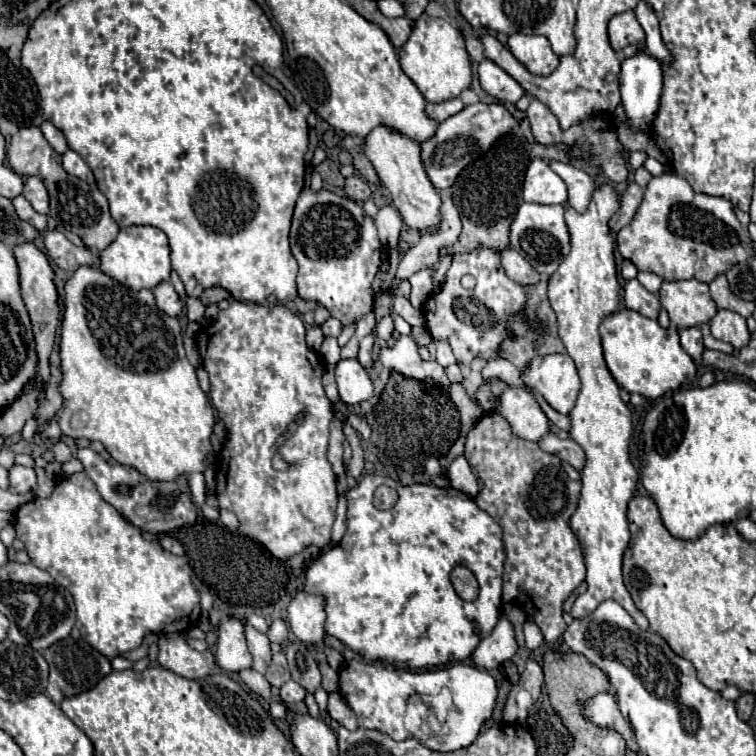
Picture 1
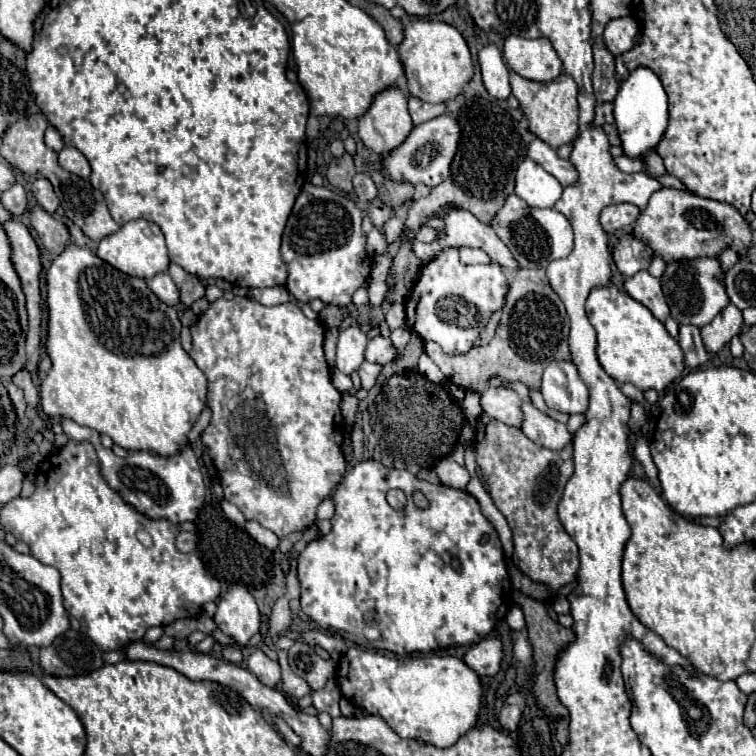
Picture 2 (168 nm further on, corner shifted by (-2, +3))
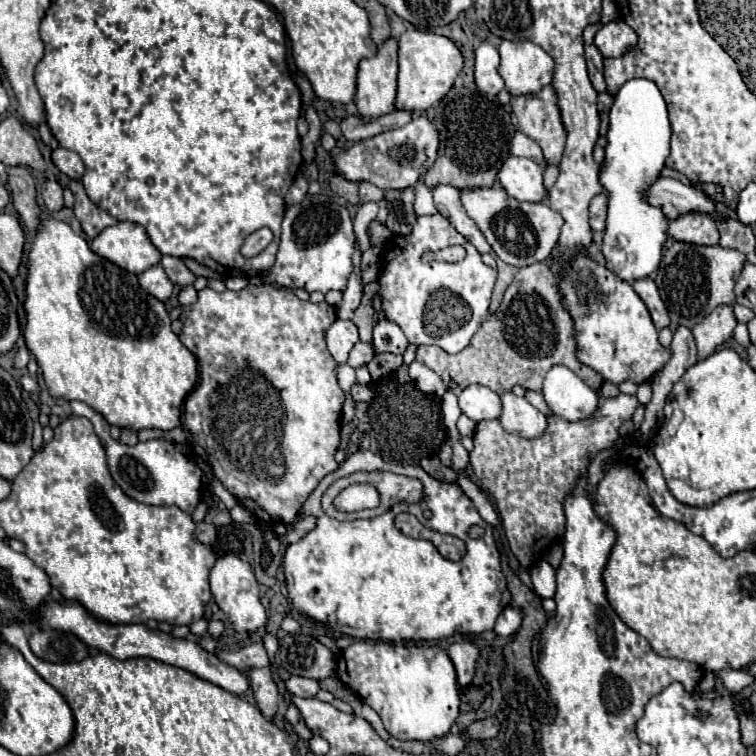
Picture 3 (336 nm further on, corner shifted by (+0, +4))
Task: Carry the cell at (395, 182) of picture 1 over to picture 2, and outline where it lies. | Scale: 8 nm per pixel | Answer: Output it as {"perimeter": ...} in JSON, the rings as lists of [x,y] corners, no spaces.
{"perimeter":[[[398,85],[374,95],[368,111],[358,119],[358,135],[372,153],[384,155],[384,151],[392,151],[414,127],[406,103],[406,93]]]}

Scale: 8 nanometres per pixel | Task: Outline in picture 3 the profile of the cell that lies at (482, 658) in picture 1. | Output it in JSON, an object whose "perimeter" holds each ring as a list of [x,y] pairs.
{"perimeter":[[[464,639],[452,643],[452,646],[448,648],[448,656],[456,666],[460,688],[470,686],[470,682],[474,678],[474,672],[476,672],[476,662],[480,658],[480,648]]]}

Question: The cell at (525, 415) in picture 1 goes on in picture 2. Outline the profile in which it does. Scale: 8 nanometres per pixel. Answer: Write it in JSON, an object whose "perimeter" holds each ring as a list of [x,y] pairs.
{"perimeter":[[[488,387],[480,393],[480,407],[492,419],[520,427],[520,397],[506,387]]]}

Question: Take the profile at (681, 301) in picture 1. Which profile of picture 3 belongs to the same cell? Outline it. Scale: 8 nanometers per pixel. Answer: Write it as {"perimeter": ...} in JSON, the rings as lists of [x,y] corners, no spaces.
{"perimeter":[[[674,242],[662,256],[662,266],[658,268],[654,282],[660,290],[660,296],[670,312],[672,324],[684,324],[694,328],[702,322],[716,306],[734,304],[734,280],[742,270],[746,256],[732,248],[722,246],[696,246],[686,242]]]}

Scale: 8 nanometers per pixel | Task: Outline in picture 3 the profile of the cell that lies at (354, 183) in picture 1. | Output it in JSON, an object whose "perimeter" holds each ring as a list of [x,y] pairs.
{"perimeter":[[[370,182],[360,184],[360,200],[362,202],[380,202],[382,198],[384,198],[384,192],[378,186],[374,186]]]}

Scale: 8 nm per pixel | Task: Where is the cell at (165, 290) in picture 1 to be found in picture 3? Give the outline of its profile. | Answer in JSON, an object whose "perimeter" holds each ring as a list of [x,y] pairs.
{"perimeter":[[[160,264],[148,268],[138,278],[140,278],[140,286],[144,290],[148,290],[152,296],[156,296],[158,300],[164,302],[164,300],[168,300],[172,296],[174,284],[168,280],[168,276],[166,276],[166,272],[164,272],[164,268]]]}

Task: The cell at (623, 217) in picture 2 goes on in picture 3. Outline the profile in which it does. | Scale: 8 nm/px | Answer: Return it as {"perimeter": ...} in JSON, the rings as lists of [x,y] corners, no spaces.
{"perimeter":[[[598,194],[590,202],[590,226],[594,232],[604,232],[604,226],[606,226],[606,194]]]}

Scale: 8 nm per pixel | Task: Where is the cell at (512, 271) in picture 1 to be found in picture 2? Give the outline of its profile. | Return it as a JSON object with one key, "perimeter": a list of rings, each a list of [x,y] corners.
{"perimeter":[[[448,203],[446,205],[446,237],[440,243],[432,245],[412,245],[412,251],[422,259],[430,259],[440,247],[476,247],[490,255],[492,261],[500,263],[508,269],[518,269],[516,259],[512,253],[500,243],[498,235],[488,227],[488,223],[478,221],[470,211]]]}

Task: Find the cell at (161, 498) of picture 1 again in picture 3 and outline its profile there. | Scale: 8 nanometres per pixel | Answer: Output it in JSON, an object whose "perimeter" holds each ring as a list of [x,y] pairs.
{"perimeter":[[[70,402],[70,416],[82,416],[92,422],[94,432],[104,444],[110,474],[114,482],[124,490],[124,494],[148,506],[178,506],[188,514],[198,506],[202,471],[196,462],[186,456],[186,448],[182,444],[166,440],[148,440],[148,442],[138,442],[136,446],[120,444],[118,440],[112,440],[110,426],[106,424],[106,420],[98,412],[88,408],[84,402]]]}

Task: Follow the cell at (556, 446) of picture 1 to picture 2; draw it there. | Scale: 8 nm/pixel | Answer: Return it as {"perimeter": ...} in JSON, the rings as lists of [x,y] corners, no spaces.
{"perimeter":[[[522,403],[522,431],[528,439],[534,443],[548,447],[548,449],[562,449],[572,441],[572,435],[568,433],[566,425],[560,421],[554,421],[546,413],[540,413],[532,403]]]}

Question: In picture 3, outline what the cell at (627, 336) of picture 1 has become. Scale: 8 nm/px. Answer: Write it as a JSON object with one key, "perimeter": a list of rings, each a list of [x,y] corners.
{"perimeter":[[[576,256],[562,272],[560,292],[576,326],[576,356],[586,366],[594,368],[612,384],[630,380],[642,384],[654,378],[670,360],[670,350],[658,342],[658,330],[650,312],[634,288],[620,280],[612,270],[598,266],[588,256]]]}

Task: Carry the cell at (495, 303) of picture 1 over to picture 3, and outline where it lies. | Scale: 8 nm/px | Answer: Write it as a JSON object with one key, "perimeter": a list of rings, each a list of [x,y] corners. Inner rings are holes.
{"perimeter":[[[440,214],[420,216],[418,222],[414,224],[414,230],[408,236],[392,236],[388,240],[388,244],[384,246],[384,268],[382,268],[382,276],[380,276],[382,310],[384,310],[386,318],[390,318],[392,322],[396,322],[402,328],[408,342],[418,344],[418,346],[434,344],[434,346],[440,346],[442,350],[446,350],[448,354],[458,354],[462,348],[466,348],[470,344],[470,338],[474,336],[474,332],[480,328],[480,324],[488,316],[494,282],[496,282],[496,270],[488,268],[480,260],[478,250],[464,236],[460,236],[450,226],[450,222]],[[452,244],[460,244],[462,248],[466,248],[468,254],[462,262],[448,264],[448,262],[434,262],[434,260],[424,262],[422,260],[422,256],[426,252],[436,252],[436,250],[442,250]]]}

